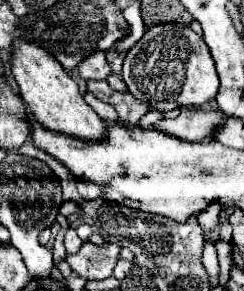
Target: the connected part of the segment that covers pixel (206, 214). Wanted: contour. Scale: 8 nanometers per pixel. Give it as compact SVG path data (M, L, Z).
M215 201L215 203L209 203L207 209L197 215L199 225L201 225L201 227L207 227L207 229L217 227L217 225L219 225L219 211L221 211L221 203L217 203L217 201Z

